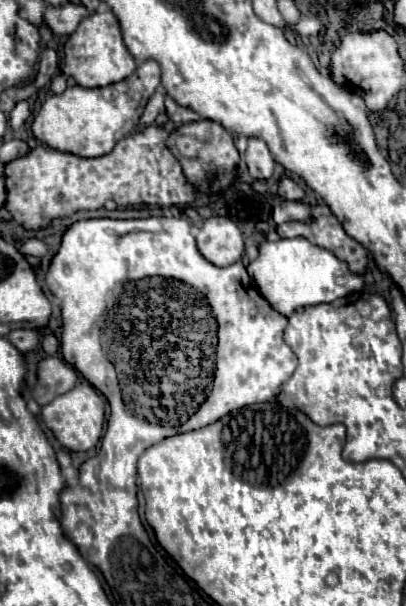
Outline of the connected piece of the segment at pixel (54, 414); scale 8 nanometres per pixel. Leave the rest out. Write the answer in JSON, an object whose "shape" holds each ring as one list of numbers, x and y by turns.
{"shape":[[77,383,69,393,55,397,49,405,41,409,41,421,45,427,55,435,55,439,69,451,89,451,93,449,103,431,103,417,105,417,105,397,89,383]]}

